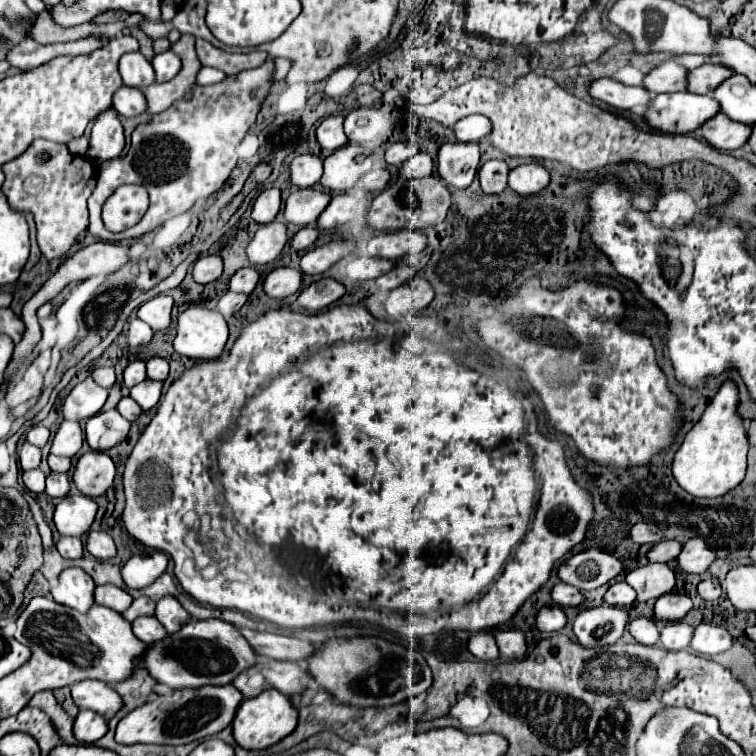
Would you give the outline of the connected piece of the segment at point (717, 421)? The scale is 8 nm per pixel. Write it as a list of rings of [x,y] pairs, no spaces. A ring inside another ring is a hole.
[[[725,381],[705,409],[703,417],[685,435],[681,447],[675,453],[673,477],[693,497],[721,497],[733,487],[737,487],[745,477],[749,439],[743,417],[737,409],[737,401],[737,385],[733,381]]]

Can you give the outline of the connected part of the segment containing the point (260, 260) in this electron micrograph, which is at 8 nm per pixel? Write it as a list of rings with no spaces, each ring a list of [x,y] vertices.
[[[273,221],[261,225],[251,243],[247,245],[247,259],[251,265],[273,263],[285,243],[287,243],[287,229],[283,223]]]

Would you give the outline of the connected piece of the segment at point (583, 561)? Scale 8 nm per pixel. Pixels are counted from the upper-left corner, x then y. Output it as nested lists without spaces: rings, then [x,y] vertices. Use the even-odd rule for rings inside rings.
[[[583,549],[567,557],[559,565],[557,575],[563,583],[569,583],[579,591],[591,591],[605,585],[621,571],[623,567],[617,557],[599,549]]]

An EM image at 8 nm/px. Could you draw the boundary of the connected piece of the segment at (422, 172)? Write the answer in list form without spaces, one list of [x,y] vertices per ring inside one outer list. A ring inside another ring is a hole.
[[[417,153],[409,161],[403,163],[401,167],[401,177],[403,179],[421,179],[433,173],[433,159],[427,153]]]

